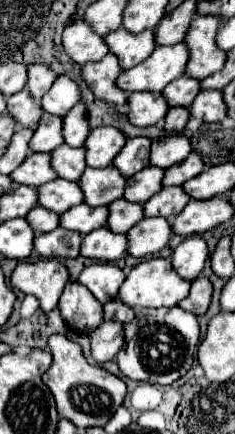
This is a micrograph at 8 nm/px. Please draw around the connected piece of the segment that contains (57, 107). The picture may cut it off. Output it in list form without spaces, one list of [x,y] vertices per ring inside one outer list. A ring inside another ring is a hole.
[[[57,77],[53,87],[47,91],[47,95],[41,99],[41,107],[47,113],[63,117],[73,105],[81,101],[79,85],[71,77]]]

